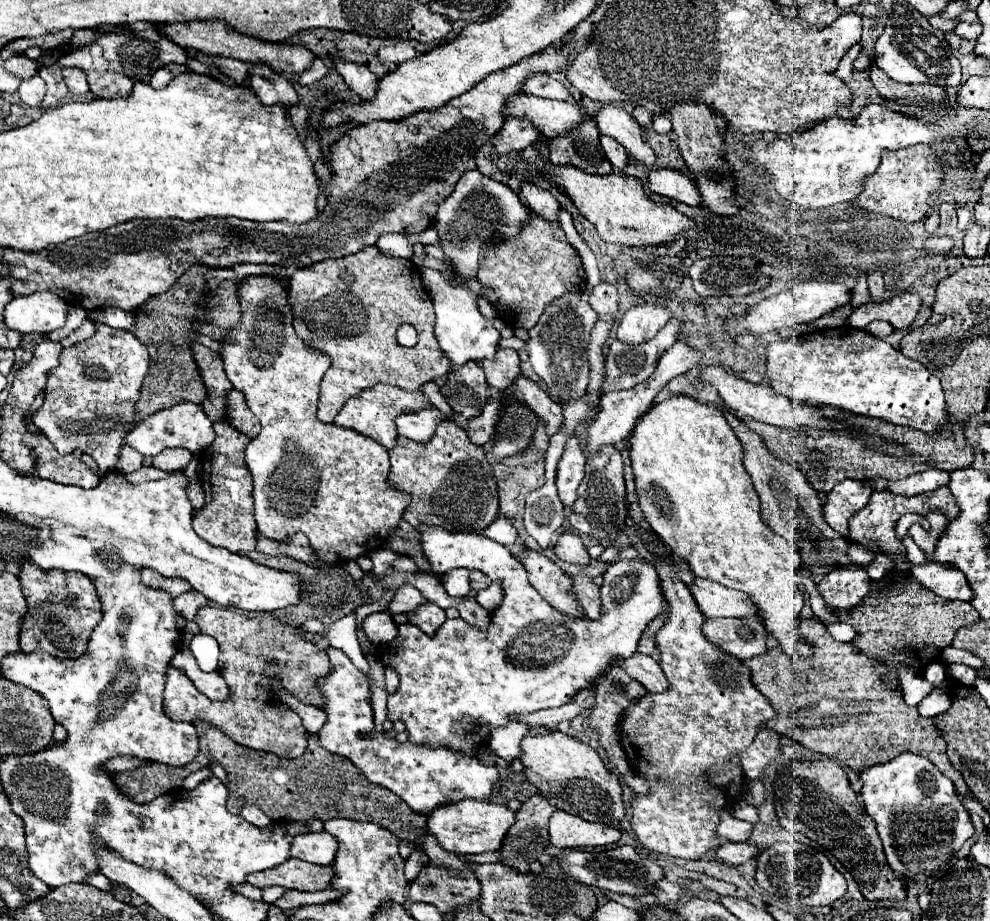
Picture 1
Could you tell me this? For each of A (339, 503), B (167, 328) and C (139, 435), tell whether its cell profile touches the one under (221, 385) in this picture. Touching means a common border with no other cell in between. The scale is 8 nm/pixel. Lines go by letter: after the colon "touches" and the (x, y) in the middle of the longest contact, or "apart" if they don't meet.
A: touches (224, 369)
B: touches (198, 372)
C: touches (206, 414)

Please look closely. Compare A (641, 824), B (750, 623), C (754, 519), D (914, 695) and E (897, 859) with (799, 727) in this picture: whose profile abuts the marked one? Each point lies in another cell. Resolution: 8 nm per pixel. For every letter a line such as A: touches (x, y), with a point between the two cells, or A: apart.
A: touches (760, 692)
B: touches (760, 653)
C: touches (787, 653)
D: touches (905, 701)
E: touches (923, 757)

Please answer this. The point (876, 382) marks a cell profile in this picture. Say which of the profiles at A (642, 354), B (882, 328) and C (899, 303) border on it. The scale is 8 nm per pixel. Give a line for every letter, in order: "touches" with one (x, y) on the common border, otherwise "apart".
A: apart
B: touches (873, 335)
C: touches (854, 327)

